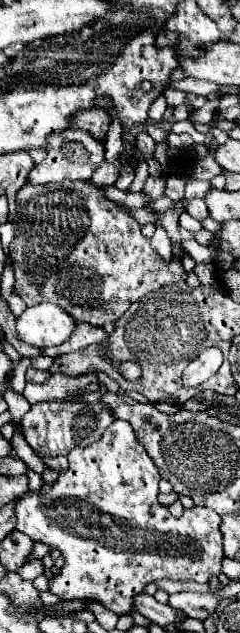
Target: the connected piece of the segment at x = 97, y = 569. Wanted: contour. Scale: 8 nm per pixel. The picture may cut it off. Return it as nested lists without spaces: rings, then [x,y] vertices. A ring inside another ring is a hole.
[[[114,420],[98,442],[70,450],[68,468],[58,474],[54,484],[44,482],[42,490],[28,490],[16,500],[16,530],[30,536],[34,542],[44,542],[60,550],[66,558],[60,576],[52,576],[50,580],[52,594],[62,600],[92,598],[122,616],[124,612],[130,612],[134,596],[142,594],[150,582],[168,578],[204,584],[222,572],[224,552],[220,516],[210,508],[194,506],[192,516],[174,518],[168,508],[158,502],[158,482],[158,468],[134,436],[132,426],[126,420]]]

